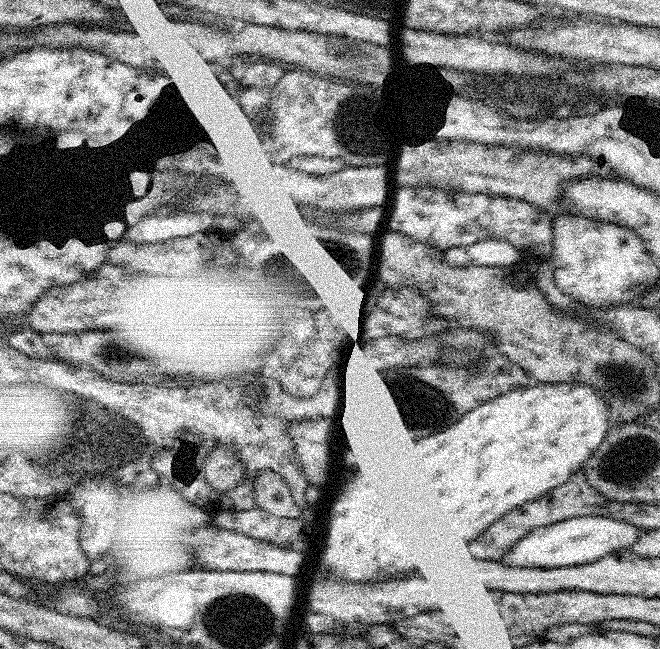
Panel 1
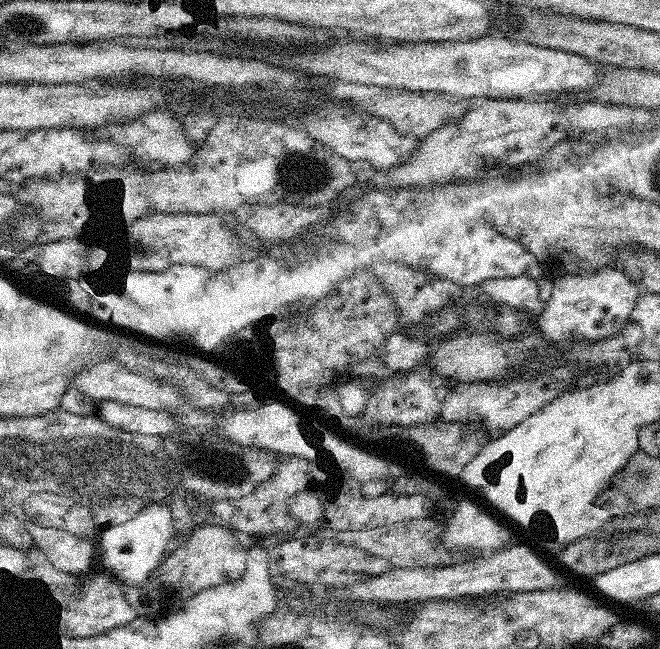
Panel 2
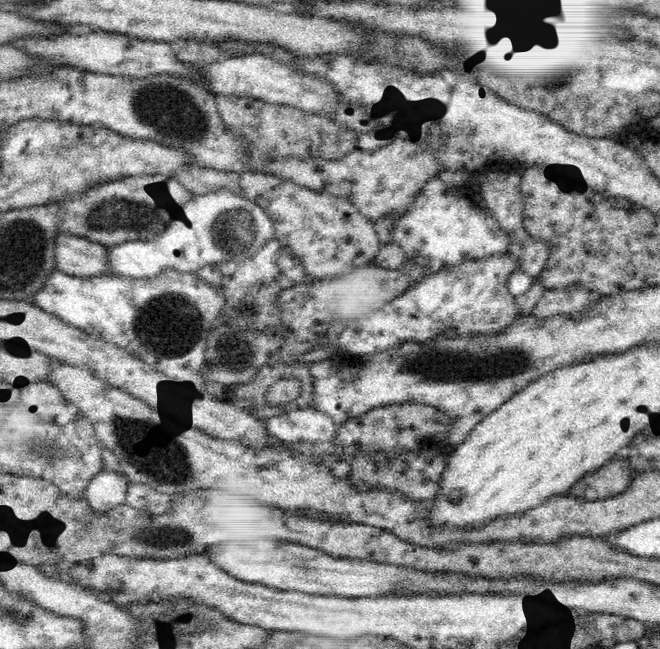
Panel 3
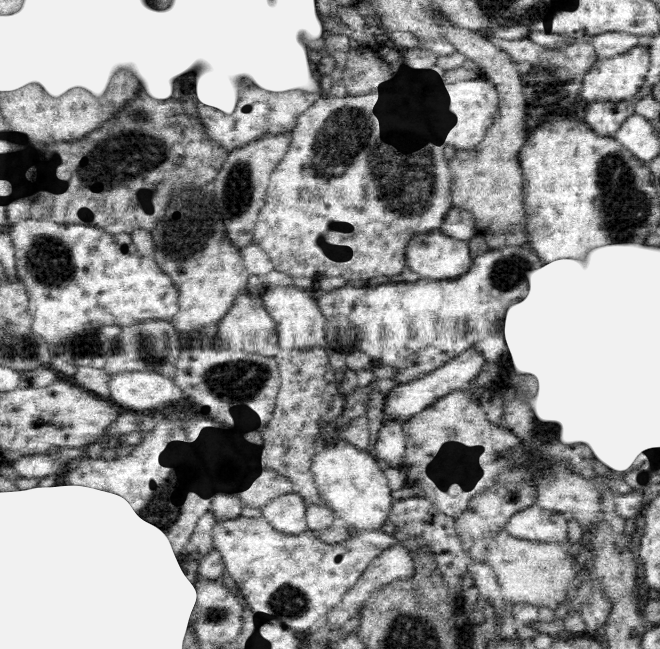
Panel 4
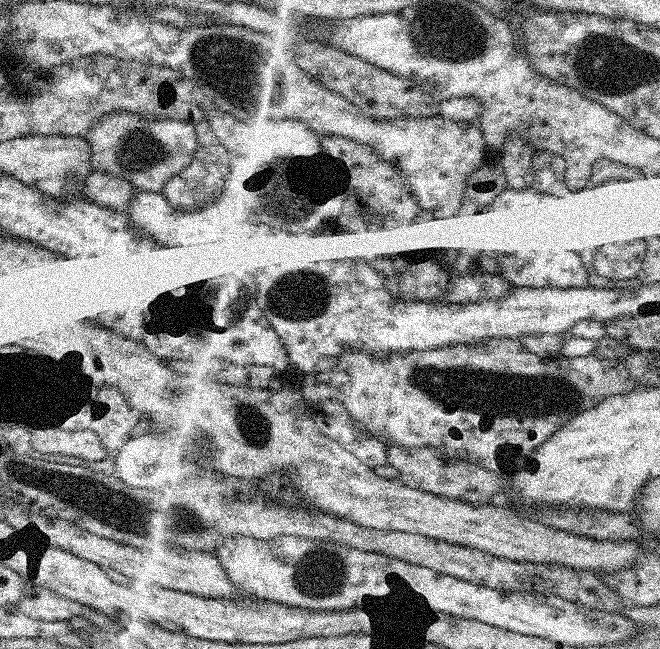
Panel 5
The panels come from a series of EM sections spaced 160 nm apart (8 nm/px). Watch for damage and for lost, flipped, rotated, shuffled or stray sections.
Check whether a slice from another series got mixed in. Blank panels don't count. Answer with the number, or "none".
4

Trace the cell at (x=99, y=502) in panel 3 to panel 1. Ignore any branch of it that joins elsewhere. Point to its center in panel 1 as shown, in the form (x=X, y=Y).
(x=97, y=499)

